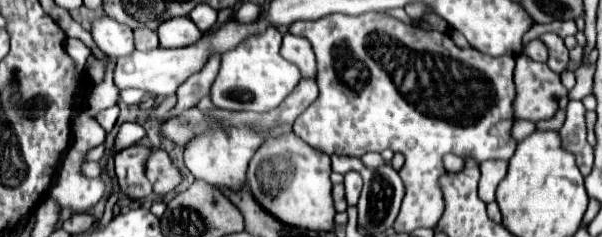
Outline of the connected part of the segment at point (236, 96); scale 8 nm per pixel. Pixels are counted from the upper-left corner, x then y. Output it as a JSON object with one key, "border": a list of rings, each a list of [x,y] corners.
{"border":[[[267,27],[243,39],[235,49],[223,53],[219,75],[211,87],[211,99],[219,109],[227,111],[255,111],[267,113],[281,105],[287,95],[295,89],[301,79],[299,67],[283,59],[281,53],[281,33],[275,27]]]}

